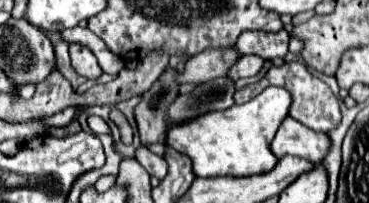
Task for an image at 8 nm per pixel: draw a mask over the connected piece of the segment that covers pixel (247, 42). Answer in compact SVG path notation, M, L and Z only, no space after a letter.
M244 31L240 39L236 41L236 51L240 55L254 53L266 61L276 59L276 57L286 57L288 53L288 31L276 31L276 33L266 33L266 31Z

